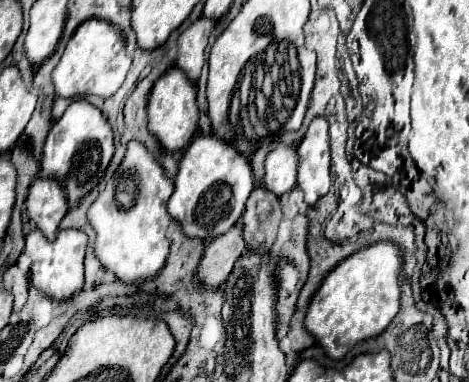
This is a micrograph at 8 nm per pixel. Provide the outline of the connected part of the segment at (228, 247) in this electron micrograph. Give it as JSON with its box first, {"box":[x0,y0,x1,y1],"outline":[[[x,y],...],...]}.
{"box":[199,221,247,287],"outline":[[[237,221],[225,235],[213,239],[199,263],[199,279],[207,287],[219,287],[231,273],[239,255],[247,251],[243,235],[241,235],[241,221]]]}

